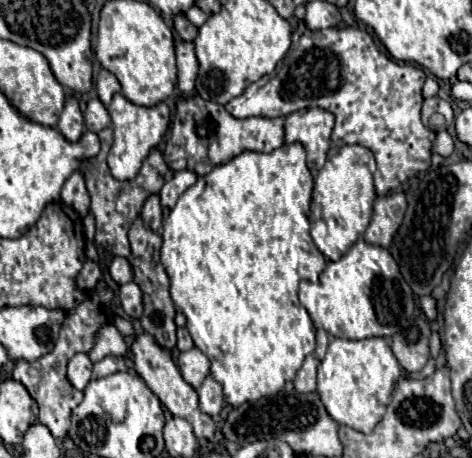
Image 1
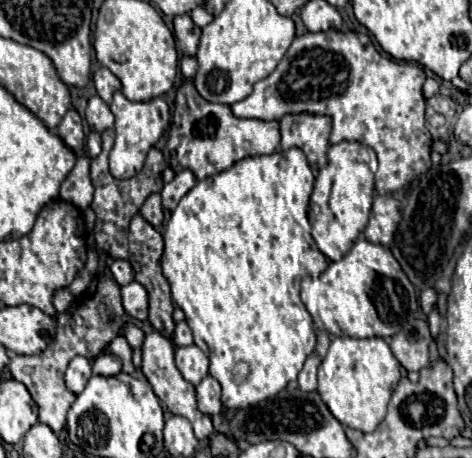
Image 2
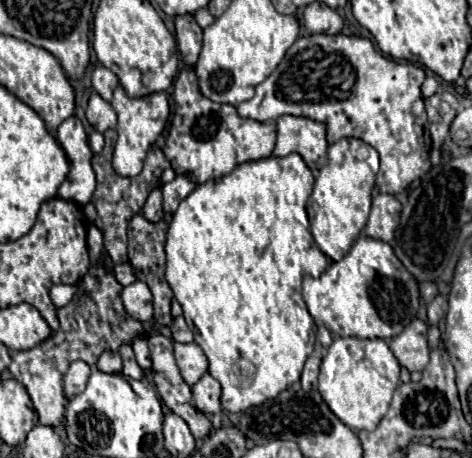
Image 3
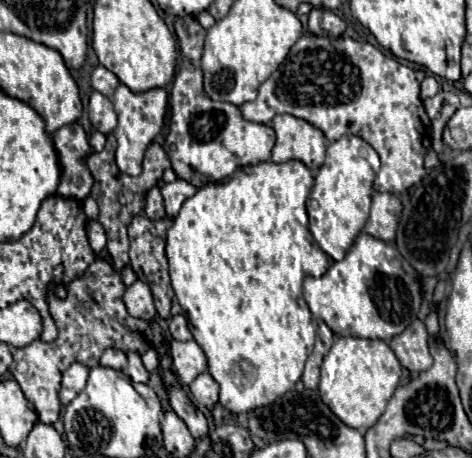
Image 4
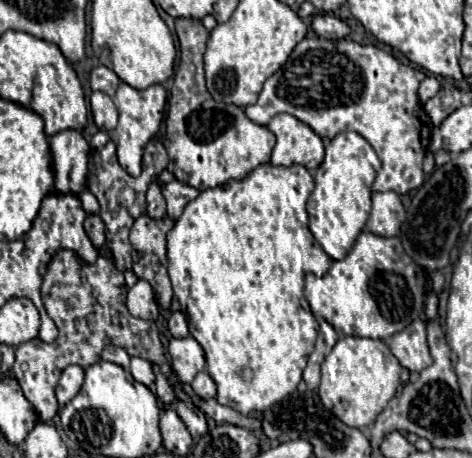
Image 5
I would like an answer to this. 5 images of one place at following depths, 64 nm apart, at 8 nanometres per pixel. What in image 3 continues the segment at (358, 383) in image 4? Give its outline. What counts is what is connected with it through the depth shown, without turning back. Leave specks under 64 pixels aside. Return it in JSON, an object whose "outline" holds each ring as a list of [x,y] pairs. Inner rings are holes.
{"outline":[[[334,338],[320,366],[320,386],[328,408],[352,430],[374,430],[388,410],[394,388],[400,384],[400,364],[380,338]]]}

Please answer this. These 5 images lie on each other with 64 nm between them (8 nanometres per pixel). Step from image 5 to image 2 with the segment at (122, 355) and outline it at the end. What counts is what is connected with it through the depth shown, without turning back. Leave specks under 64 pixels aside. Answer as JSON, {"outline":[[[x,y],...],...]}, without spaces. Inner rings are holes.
{"outline":[[[102,354],[92,362],[92,372],[98,376],[116,376],[122,370],[122,362],[114,354]]]}

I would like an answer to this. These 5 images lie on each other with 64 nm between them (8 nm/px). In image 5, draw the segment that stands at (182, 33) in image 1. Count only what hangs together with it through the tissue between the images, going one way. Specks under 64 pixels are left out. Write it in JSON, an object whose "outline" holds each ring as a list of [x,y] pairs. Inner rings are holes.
{"outline":[[[176,18],[176,36],[180,42],[180,66],[174,76],[174,86],[172,86],[172,96],[168,102],[168,118],[166,118],[166,150],[168,150],[168,170],[176,176],[176,180],[196,188],[216,188],[216,184],[224,184],[224,180],[232,180],[236,176],[244,176],[244,172],[250,172],[256,168],[256,164],[270,162],[272,148],[276,144],[276,136],[260,124],[254,124],[244,116],[244,110],[236,104],[224,104],[212,100],[210,92],[206,90],[204,84],[204,52],[206,52],[206,42],[208,42],[208,30],[200,24],[200,20],[194,18]]]}

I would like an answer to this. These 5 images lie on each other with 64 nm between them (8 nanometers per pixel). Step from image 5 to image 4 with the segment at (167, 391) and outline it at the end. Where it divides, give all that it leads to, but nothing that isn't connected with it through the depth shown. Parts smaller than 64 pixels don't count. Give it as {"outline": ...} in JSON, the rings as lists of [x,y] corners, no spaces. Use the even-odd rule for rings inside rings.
{"outline":[[[148,348],[144,354],[140,354],[140,358],[142,358],[142,364],[146,366],[148,372],[158,372],[160,364],[158,364],[158,356],[156,356],[154,348]]]}

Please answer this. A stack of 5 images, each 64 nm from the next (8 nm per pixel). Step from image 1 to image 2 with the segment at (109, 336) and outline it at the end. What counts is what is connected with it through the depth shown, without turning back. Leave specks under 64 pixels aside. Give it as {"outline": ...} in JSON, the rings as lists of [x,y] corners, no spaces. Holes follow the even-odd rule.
{"outline":[[[116,336],[116,338],[100,352],[100,354],[106,354],[106,352],[116,354],[118,358],[122,358],[122,362],[124,362],[124,372],[128,372],[128,374],[134,372],[134,364],[132,364],[132,348],[130,348],[130,344],[126,342],[124,336]]]}

